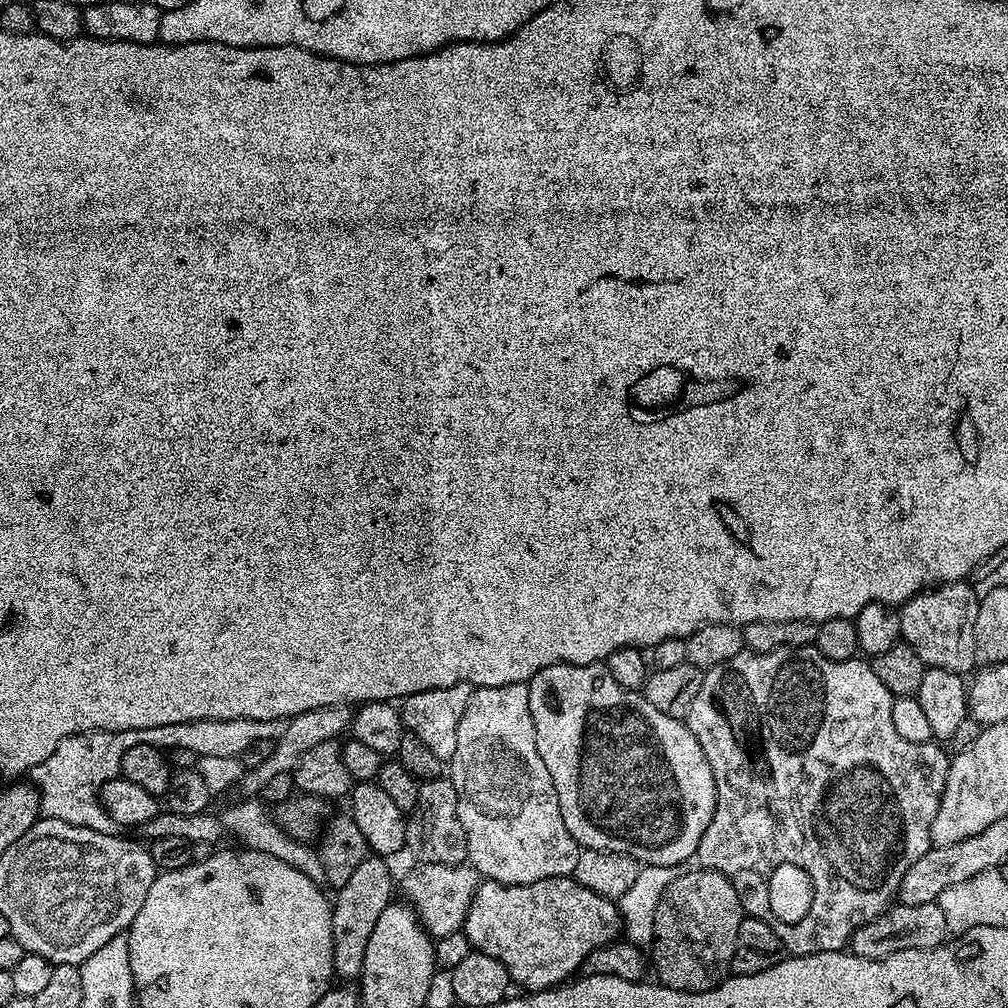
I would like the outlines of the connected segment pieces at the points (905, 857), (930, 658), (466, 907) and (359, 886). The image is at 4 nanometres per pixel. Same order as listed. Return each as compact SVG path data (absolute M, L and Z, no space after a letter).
M815 646L806 648L779 648L778 650L770 650L769 652L749 652L747 650L740 652L734 658L730 658L730 662L722 662L718 666L707 669L702 678L702 686L698 686L698 694L694 694L694 702L690 702L690 710L686 717L688 729L694 734L694 738L698 738L698 746L702 746L702 754L706 754L706 762L710 762L710 770L714 774L714 786L716 787L716 809L712 815L710 826L706 826L706 834L702 834L702 842L698 842L698 850L695 859L700 860L699 867L704 870L720 872L734 886L736 893L740 898L746 898L750 892L750 872L764 864L764 858L770 858L770 846L782 846L782 824L786 824L786 836L788 832L796 832L800 842L804 842L806 838L820 838L820 844L826 848L826 852L832 854L834 860L834 874L840 874L840 918L834 922L834 936L840 936L840 940L824 940L824 952L843 952L849 947L852 936L862 926L866 926L866 922L870 922L874 918L878 918L889 908L893 907L894 901L897 899L900 883L904 880L904 875L910 870L910 866L914 866L914 862L918 862L929 848L933 847L932 843L932 823L934 822L934 814L938 814L940 809L940 799L944 793L946 786L946 778L948 777L948 766L950 763L949 753L944 753L939 743L929 742L919 744L918 742L906 742L906 738L902 738L902 734L898 734L898 730L894 730L894 714L892 713L892 701L894 697L890 690L886 690L886 686L882 686L882 678L878 678L878 674L874 674L871 663L865 662L860 658L850 660L831 660L826 658Z
M968 582L941 584L919 592L899 609L903 643L918 650L918 658L922 658L924 665L929 668L971 673L978 664L974 622L978 618L979 605L980 597L976 595L975 587Z
M467 863L463 864L417 864L411 865L412 869L404 876L404 881L399 881L398 888L404 891L403 899L412 905L412 909L416 911L416 917L420 919L420 925L428 931L429 936L435 938L445 936L446 934L454 934L461 931L464 926L464 919L470 910L470 902L474 898L474 894L480 888L482 877L475 868Z
M375 854L369 855L367 860L350 874L350 882L346 882L334 896L332 904L332 970L341 981L352 982L359 977L362 966L366 962L366 942L370 942L370 933L374 931L374 922L378 922L382 910L386 910L388 904L393 903L392 888L394 892L394 880L392 884L392 872L388 869L389 861Z

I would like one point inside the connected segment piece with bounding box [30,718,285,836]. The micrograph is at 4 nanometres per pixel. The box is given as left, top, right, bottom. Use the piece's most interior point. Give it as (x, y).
(68, 783)

